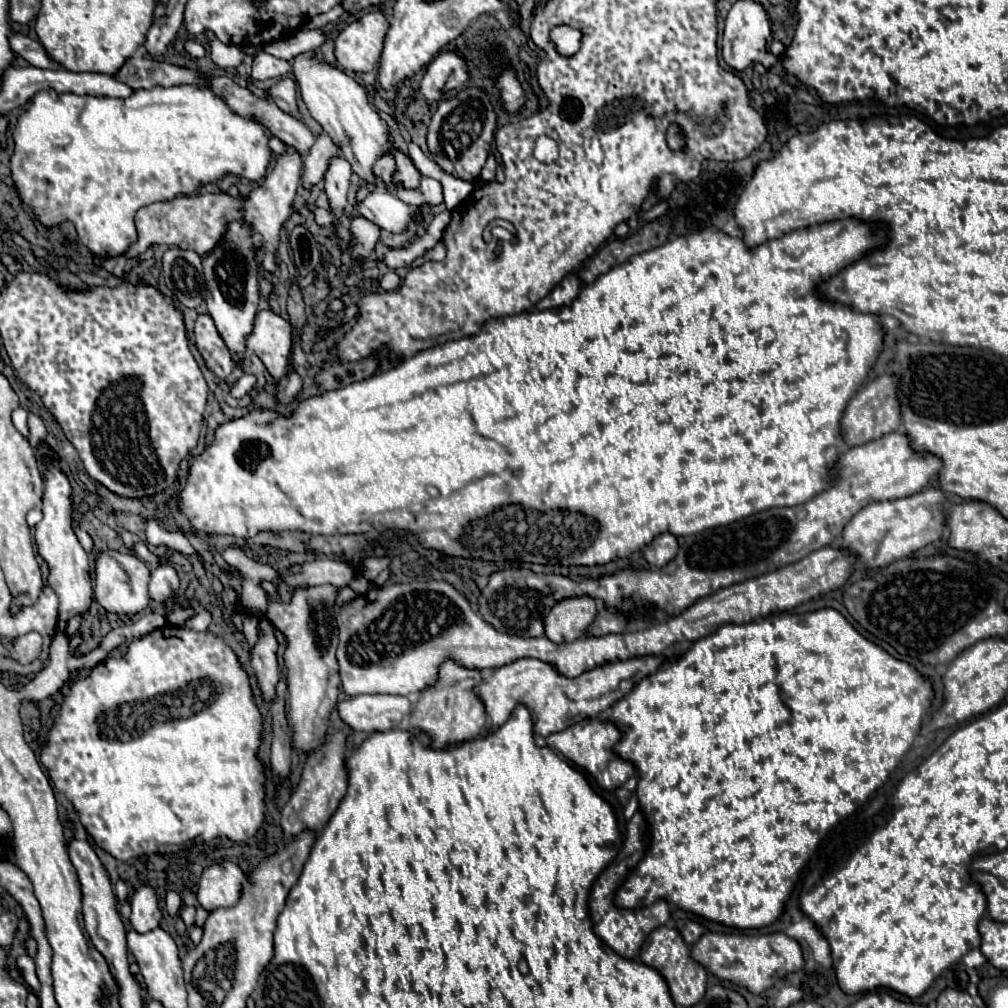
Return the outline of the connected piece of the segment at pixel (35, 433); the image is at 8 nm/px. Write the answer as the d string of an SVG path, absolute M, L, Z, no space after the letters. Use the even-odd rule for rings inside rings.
M29 413L29 429L31 429L29 443L31 443L35 449L41 447L41 445L49 445L49 443L47 443L47 427L45 427L43 421L41 421L37 415L33 415L33 413Z

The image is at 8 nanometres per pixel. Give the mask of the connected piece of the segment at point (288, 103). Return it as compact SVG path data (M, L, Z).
M289 77L281 79L279 83L271 85L269 91L265 91L267 97L285 113L297 115L297 101L295 101L295 85Z

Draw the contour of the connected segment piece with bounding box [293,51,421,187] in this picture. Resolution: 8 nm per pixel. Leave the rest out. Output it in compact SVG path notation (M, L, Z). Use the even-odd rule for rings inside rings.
M313 51L301 53L293 59L293 73L295 73L303 101L307 105L311 117L315 121L319 121L323 125L323 129L333 137L333 141L341 147L343 157L351 163L353 171L361 179L365 179L369 183L381 183L381 179L373 177L371 167L383 151L393 151L395 161L397 161L397 173L393 177L393 181L401 183L405 187L417 187L417 183L421 179L419 171L413 167L411 159L407 159L399 149L395 149L395 145L391 143L391 139L387 135L385 121L381 121L377 111L369 105L367 91L353 77L345 75L339 67L325 63Z

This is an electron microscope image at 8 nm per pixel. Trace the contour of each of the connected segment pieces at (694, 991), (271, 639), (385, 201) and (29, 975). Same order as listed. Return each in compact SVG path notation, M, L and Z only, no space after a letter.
M659 927L655 931L651 931L641 947L641 961L649 967L653 967L655 971L661 973L661 977L667 981L671 997L675 1001L675 1005L681 1007L693 1007L695 1003L701 1001L701 997L705 995L705 985L707 985L707 971L695 963L689 955L689 947L685 945L685 941L681 939L681 935L675 929L667 929L667 927Z
M261 619L257 625L257 641L251 647L251 665L255 669L263 695L267 699L273 699L275 685L279 681L279 665L277 665L275 627L269 619Z
M373 191L363 203L355 205L355 211L389 233L407 233L415 221L413 209L387 191Z
M21 955L17 959L17 967L19 967L23 979L27 981L27 985L37 993L41 989L41 983L39 983L37 973L35 973L35 959L33 957L27 957L27 955Z

